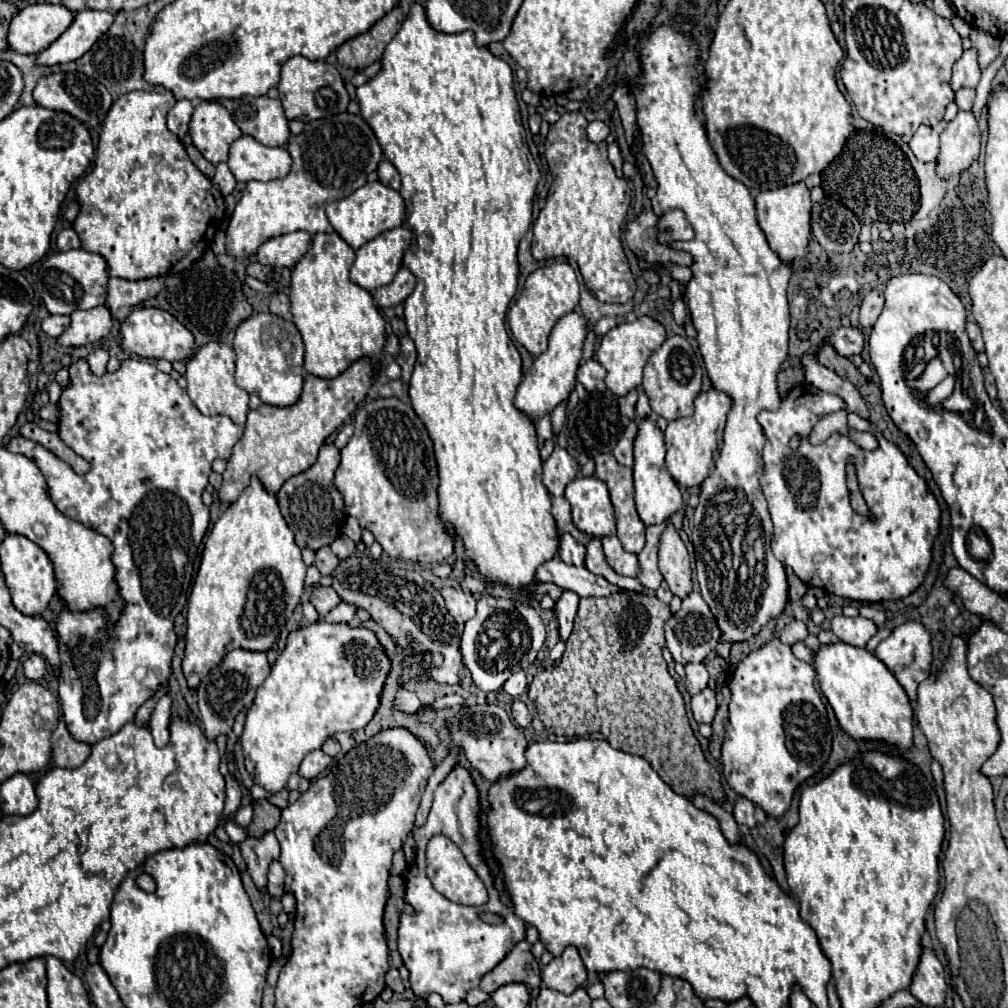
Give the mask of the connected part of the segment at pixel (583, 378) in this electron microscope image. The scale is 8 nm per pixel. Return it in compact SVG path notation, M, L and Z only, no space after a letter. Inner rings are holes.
M595 359L585 361L585 363L579 367L579 371L577 371L577 381L579 381L587 391L593 391L595 385L597 385L599 381L603 381L603 379L605 379L605 369L603 369L603 365L601 365L599 361L595 361Z

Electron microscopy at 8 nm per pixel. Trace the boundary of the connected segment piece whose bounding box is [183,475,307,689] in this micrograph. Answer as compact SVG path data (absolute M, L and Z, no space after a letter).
M253 475L239 499L225 503L223 515L213 525L191 589L183 659L183 673L191 689L231 649L269 651L299 603L305 571L295 533L287 527L277 497Z

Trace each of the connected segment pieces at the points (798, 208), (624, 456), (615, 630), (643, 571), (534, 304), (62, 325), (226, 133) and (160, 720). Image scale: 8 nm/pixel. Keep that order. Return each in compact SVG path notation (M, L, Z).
M805 181L795 185L779 187L773 191L763 191L755 199L757 205L757 223L763 229L769 247L785 261L791 263L807 253L807 241L811 237L811 199Z
M631 421L623 433L623 437L619 439L619 443L615 445L613 449L613 455L617 459L619 465L625 465L625 467L633 467L633 439L637 435L637 423Z
M617 591L607 597L583 597L557 669L553 673L541 671L533 677L529 699L535 703L537 715L549 733L557 737L583 737L599 731L611 747L649 761L653 771L657 771L675 793L691 797L693 791L701 791L709 799L721 801L725 799L725 793L721 789L719 773L703 757L701 745L691 731L683 697L661 655L661 649L665 647L663 625L669 617L669 605L661 603L651 593Z
M663 523L647 527L645 549L637 555L639 557L639 575L637 575L637 579L641 581L641 585L645 585L651 591L655 591L659 587L659 583L663 581L663 577L657 569L657 545L659 545L659 535L661 535L663 527L665 527Z
M553 263L533 271L525 281L521 297L515 301L515 305L509 309L507 315L513 339L519 345L523 345L533 357L539 357L547 349L549 335L557 325L557 321L563 315L575 311L577 305L579 305L579 283L569 263Z
M49 315L43 319L41 329L49 337L59 337L63 333L63 329L67 329L67 321L69 321L67 315Z
M199 101L189 123L189 135L201 155L217 165L219 161L227 161L231 141L239 139L243 133L221 103Z
M165 695L157 703L157 707L149 719L149 727L153 733L155 745L159 745L159 747L165 747L169 743L169 719L171 719L171 697Z

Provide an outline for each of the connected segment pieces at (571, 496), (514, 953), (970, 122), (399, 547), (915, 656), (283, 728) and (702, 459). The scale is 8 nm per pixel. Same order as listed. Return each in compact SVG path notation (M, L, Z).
M577 477L567 485L565 499L571 503L573 523L579 531L591 537L615 535L613 505L607 485L599 477Z
M523 939L507 953L507 957L495 969L481 977L479 989L485 993L493 993L495 989L507 983L525 983L531 987L539 987L541 985L539 973L541 969L531 955L531 945Z
M959 111L957 117L941 133L941 155L937 159L937 173L943 179L959 175L979 155L981 131L973 111Z
M395 397L391 399L375 399L375 401L369 401L365 405L359 407L357 415L355 415L355 433L353 437L349 439L349 443L341 449L341 465L339 469L335 471L335 487L339 489L339 493L343 495L343 501L345 501L345 513L347 515L353 515L359 519L361 527L367 527L373 535L375 535L375 541L383 547L383 551L391 557L391 559L405 559L405 561L417 561L421 565L425 563L441 563L443 559L447 559L449 555L453 555L453 545L455 545L455 535L451 531L451 525L449 523L443 523L439 519L439 471L437 471L437 459L435 459L435 453L433 453L433 441L423 425L423 421L419 417L411 417L411 413L403 413L403 403Z
M907 621L895 627L893 633L877 645L875 657L887 665L887 669L895 675L895 679L905 689L911 703L915 703L919 685L933 673L933 645L931 645L931 633L927 631L927 627L919 621Z
M323 619L293 629L287 635L285 649L279 653L269 677L259 685L253 705L247 709L245 729L241 735L241 747L245 757L245 769L253 777L255 785L261 785L269 793L285 789L289 775L299 769L303 757L315 749L321 749L323 741L341 731L363 729L381 705L383 685L391 671L391 661L377 635L363 625L327 623Z
M717 389L701 391L695 397L695 413L691 417L675 419L665 429L665 441L667 441L667 469L671 477L685 487L697 487L703 483L707 473L711 471L715 451L719 451L723 441L723 429L727 423L727 415L733 407L733 399Z

